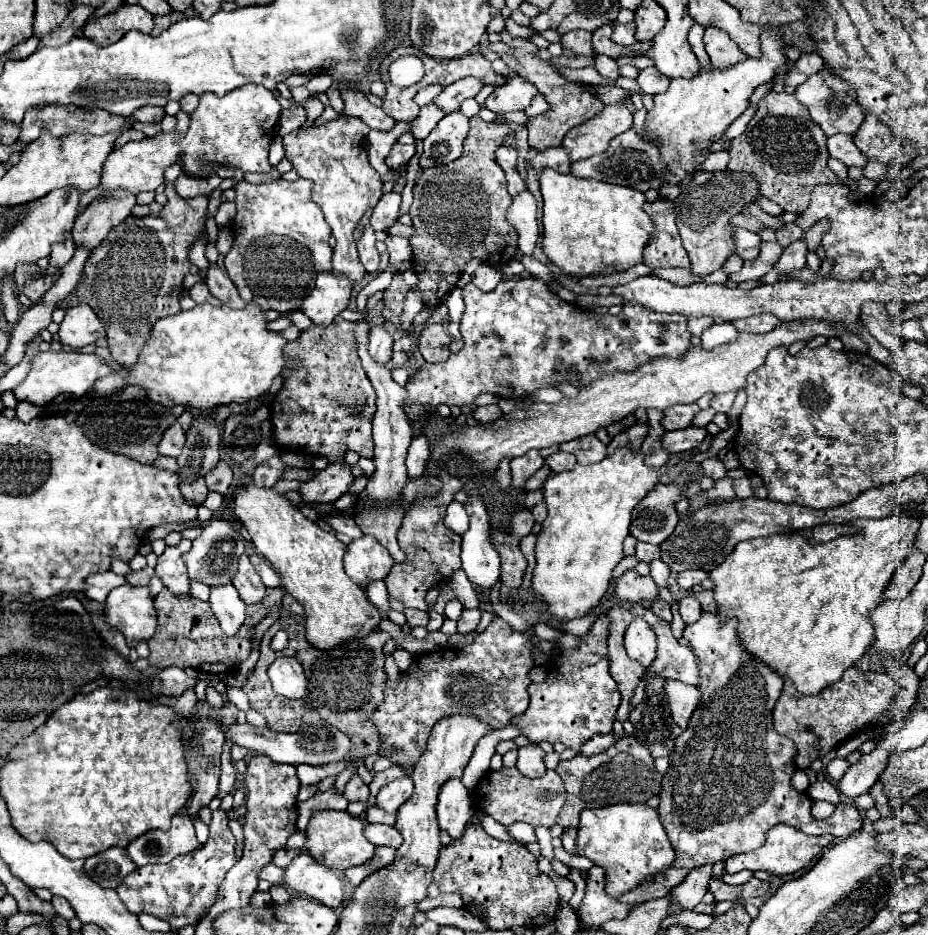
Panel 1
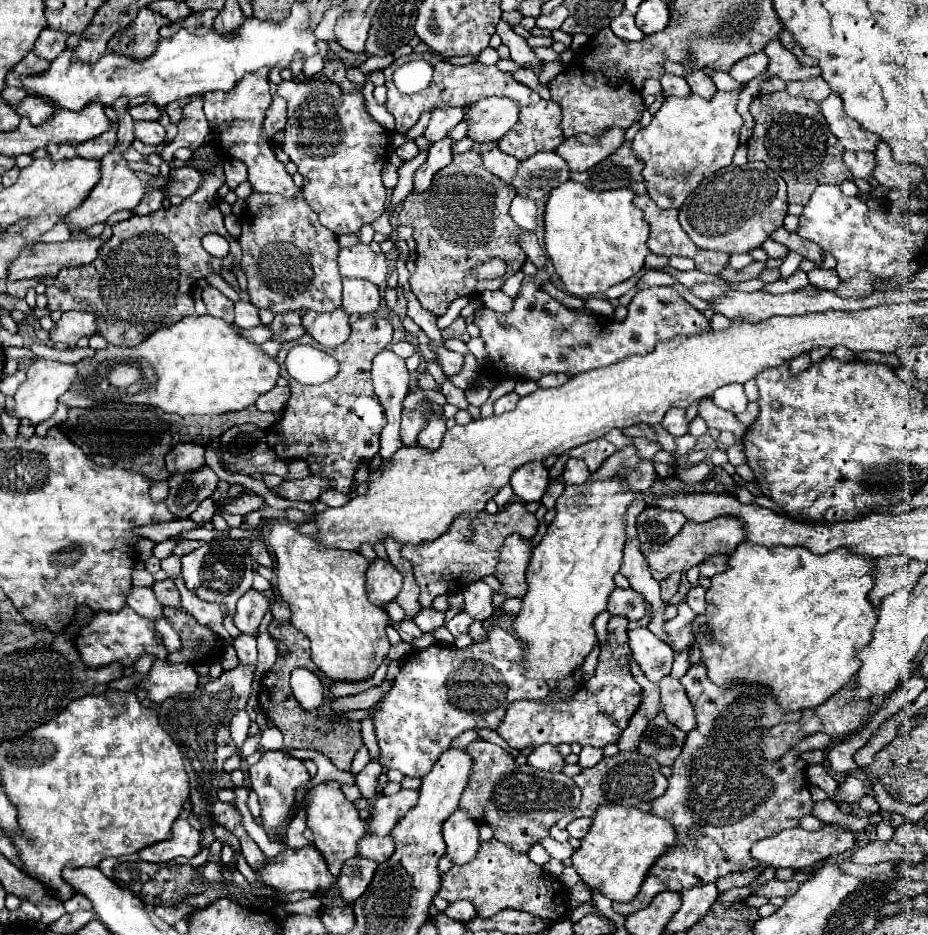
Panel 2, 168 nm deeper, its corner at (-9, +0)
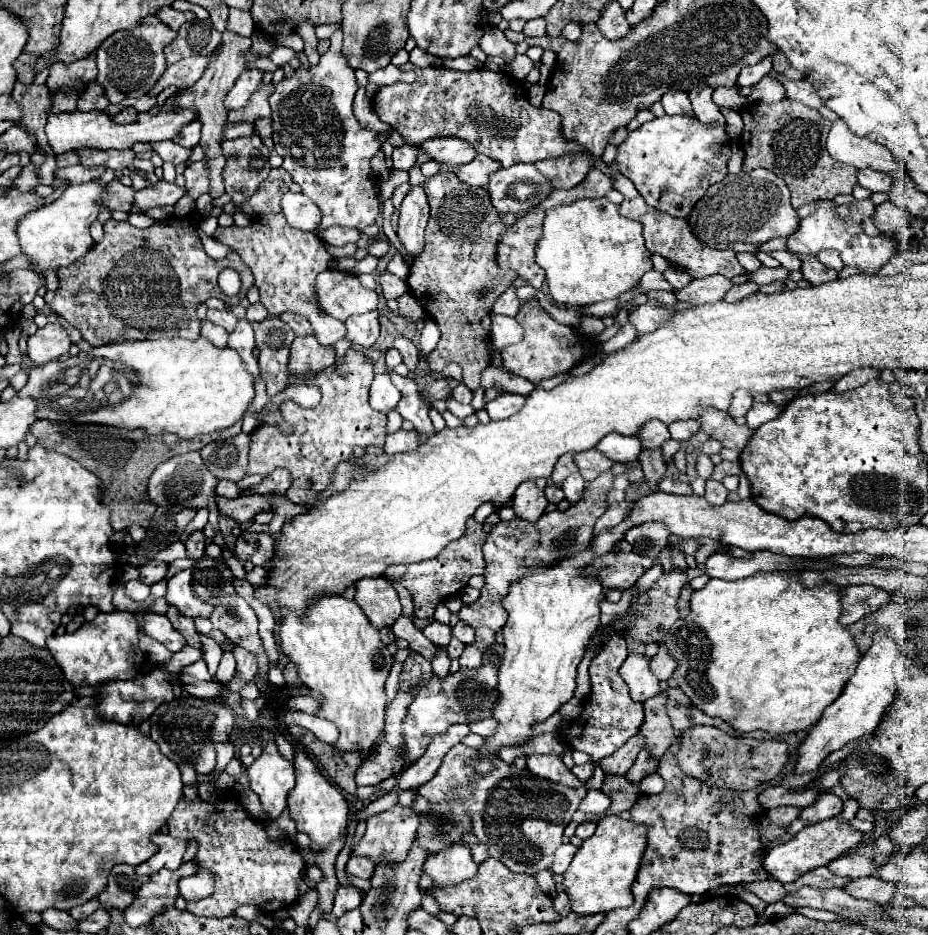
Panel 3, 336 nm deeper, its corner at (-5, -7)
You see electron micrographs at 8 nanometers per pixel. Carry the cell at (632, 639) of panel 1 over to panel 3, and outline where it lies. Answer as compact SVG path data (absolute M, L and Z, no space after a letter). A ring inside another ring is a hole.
M628 655L628 659L620 667L620 673L628 685L632 699L640 703L644 703L646 699L650 699L660 691L658 679L650 671L650 661L644 655Z

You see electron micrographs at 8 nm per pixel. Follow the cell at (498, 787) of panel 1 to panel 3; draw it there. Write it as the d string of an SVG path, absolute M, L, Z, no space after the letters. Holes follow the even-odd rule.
M462 743L452 747L438 773L426 785L418 787L418 795L428 801L462 797L472 813L478 841L488 847L490 857L502 861L510 871L536 875L538 871L550 869L554 851L562 845L564 827L572 821L572 813L586 797L586 789L572 789L540 779L528 769L516 769L500 759L496 759L496 767L486 777L478 777L472 767L466 765L468 759L470 747Z

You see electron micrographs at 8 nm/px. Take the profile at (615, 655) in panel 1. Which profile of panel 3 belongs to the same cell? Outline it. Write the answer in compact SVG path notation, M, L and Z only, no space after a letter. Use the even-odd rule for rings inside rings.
M636 735L636 737L628 739L628 743L624 743L614 755L600 759L598 767L604 771L604 775L626 775L626 771L630 769L630 765L634 763L634 759L642 747L644 747L644 737Z

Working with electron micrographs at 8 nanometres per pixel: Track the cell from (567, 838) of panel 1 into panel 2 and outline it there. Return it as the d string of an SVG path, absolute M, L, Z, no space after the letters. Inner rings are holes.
M578 818L578 820L572 820L572 822L566 826L566 830L570 832L572 838L582 840L582 838L588 834L590 824L592 824L592 818Z

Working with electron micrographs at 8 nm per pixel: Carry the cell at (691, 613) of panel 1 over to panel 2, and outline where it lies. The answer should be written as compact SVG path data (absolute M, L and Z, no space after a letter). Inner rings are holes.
M682 602L678 604L678 616L674 620L668 620L664 630L668 632L670 640L672 640L672 648L676 648L678 652L682 650L688 650L694 642L694 636L692 636L692 620L696 618L696 614L692 612L692 608Z

